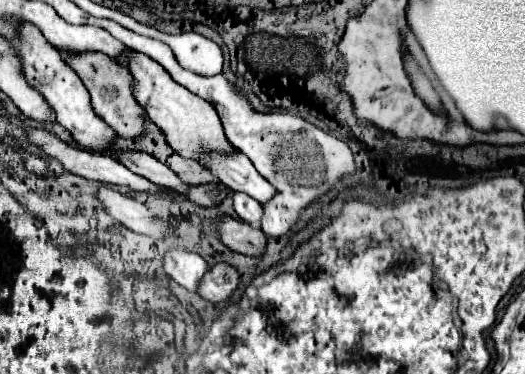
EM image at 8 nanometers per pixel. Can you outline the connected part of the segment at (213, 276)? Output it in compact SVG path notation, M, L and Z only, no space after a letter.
M216 263L210 267L198 285L198 295L206 301L220 303L226 301L232 291L238 287L238 271L228 263Z

